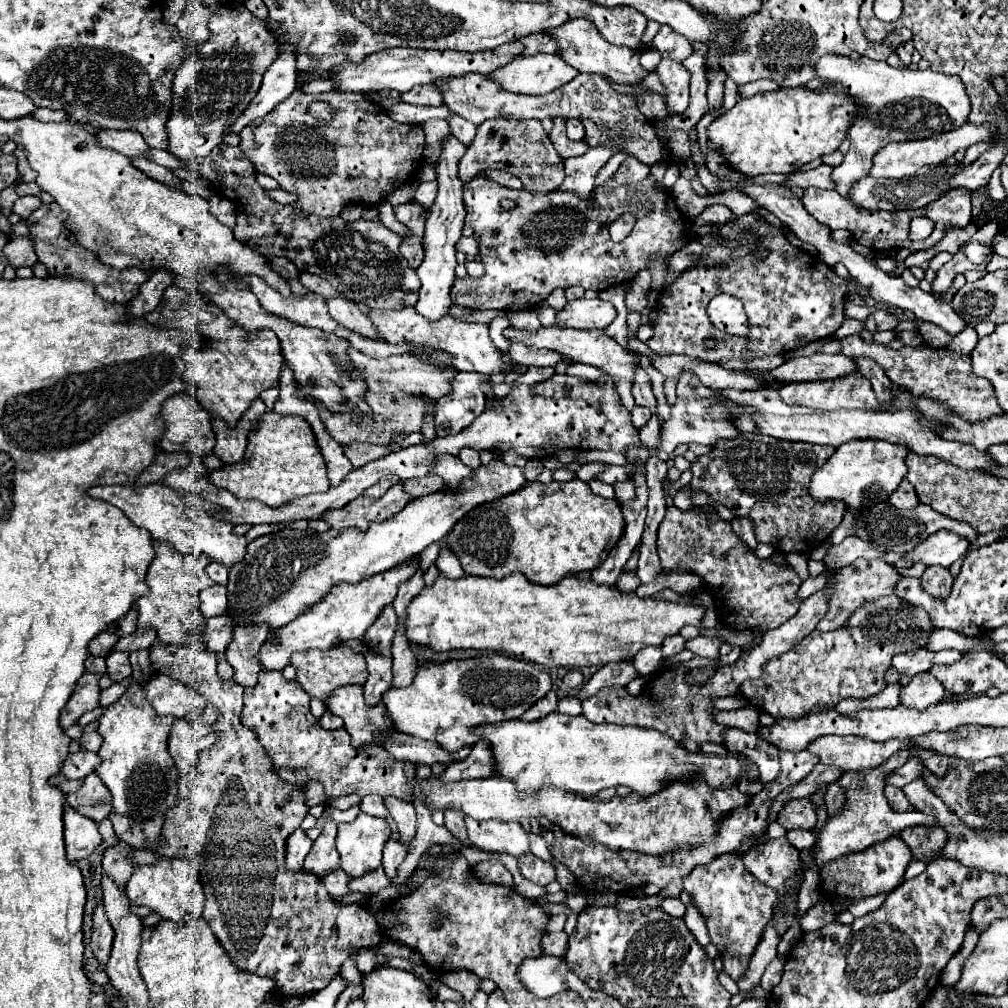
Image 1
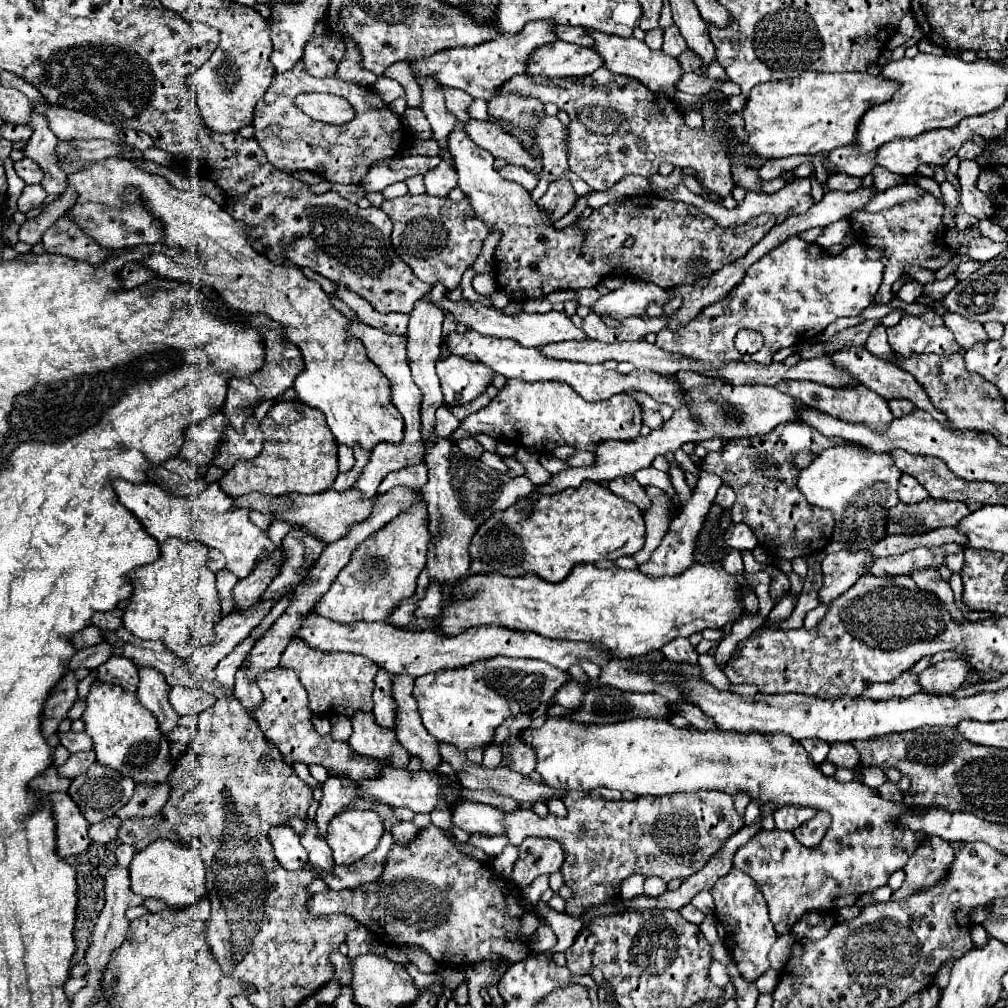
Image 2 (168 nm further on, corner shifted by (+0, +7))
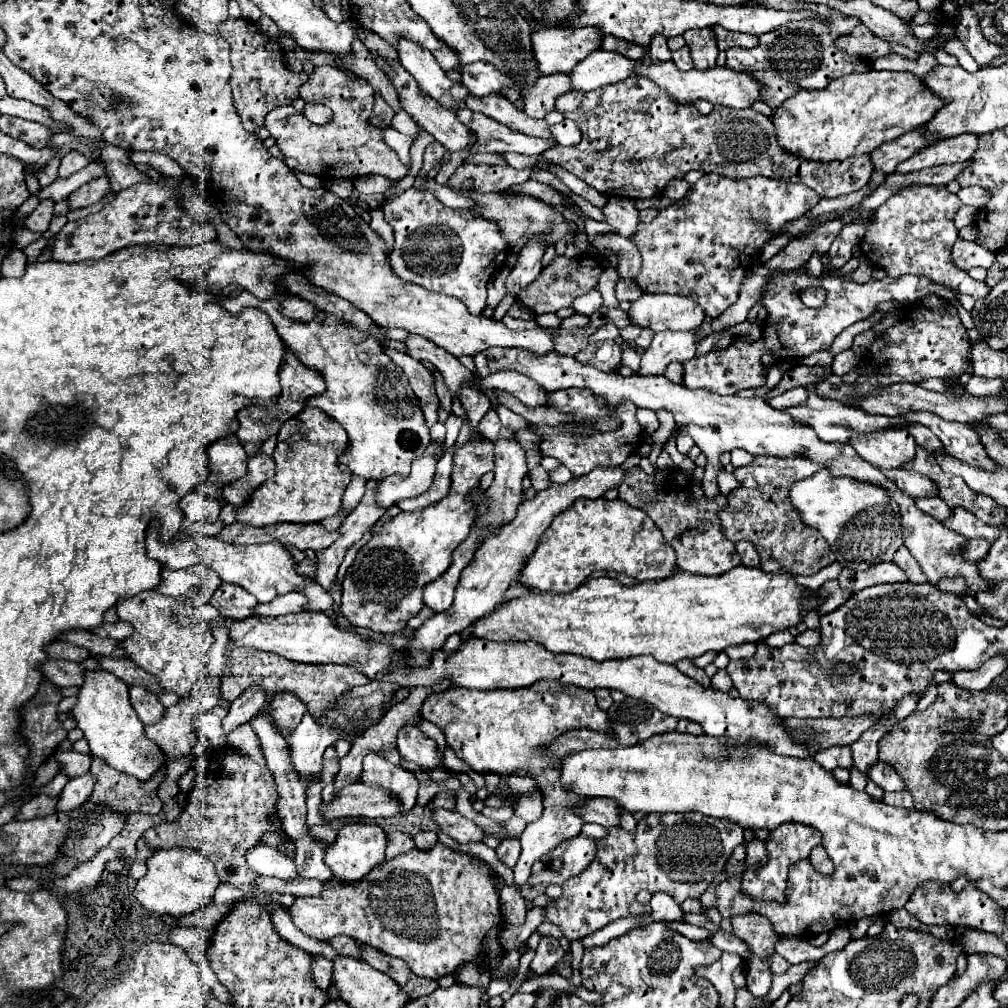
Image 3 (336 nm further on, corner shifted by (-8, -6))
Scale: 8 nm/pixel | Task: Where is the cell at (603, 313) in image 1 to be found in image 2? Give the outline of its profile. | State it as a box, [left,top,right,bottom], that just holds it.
[591,281,669,319]

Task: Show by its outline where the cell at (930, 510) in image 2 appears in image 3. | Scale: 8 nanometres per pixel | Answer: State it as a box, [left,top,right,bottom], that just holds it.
[943,508,999,542]

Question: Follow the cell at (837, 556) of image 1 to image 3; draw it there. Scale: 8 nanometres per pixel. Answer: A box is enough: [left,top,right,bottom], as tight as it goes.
[963,538,991,560]

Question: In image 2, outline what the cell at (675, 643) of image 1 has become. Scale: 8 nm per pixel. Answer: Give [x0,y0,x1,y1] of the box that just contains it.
[661,639,697,663]

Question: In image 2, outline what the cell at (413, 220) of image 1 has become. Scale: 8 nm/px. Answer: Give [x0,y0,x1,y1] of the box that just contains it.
[381,193,489,289]

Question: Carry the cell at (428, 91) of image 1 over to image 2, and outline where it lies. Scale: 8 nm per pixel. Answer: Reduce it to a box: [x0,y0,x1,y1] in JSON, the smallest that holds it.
[441,87,471,123]

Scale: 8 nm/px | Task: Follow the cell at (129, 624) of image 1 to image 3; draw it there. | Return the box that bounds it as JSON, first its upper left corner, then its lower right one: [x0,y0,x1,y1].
[91,622,133,640]

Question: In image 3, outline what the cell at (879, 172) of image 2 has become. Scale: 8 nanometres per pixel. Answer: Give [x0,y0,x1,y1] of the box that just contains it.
[953,240,995,268]

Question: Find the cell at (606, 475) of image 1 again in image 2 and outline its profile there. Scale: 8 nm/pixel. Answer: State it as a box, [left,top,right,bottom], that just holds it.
[567,451,595,467]

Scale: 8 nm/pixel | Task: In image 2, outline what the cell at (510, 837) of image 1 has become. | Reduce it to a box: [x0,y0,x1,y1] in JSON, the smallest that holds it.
[453,801,505,835]

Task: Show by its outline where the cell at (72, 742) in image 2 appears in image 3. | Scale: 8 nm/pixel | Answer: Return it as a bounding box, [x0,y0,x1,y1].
[55,750,91,778]

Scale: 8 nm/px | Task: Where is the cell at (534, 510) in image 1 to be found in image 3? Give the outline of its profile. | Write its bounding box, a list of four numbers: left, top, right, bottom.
[519,500,677,592]

